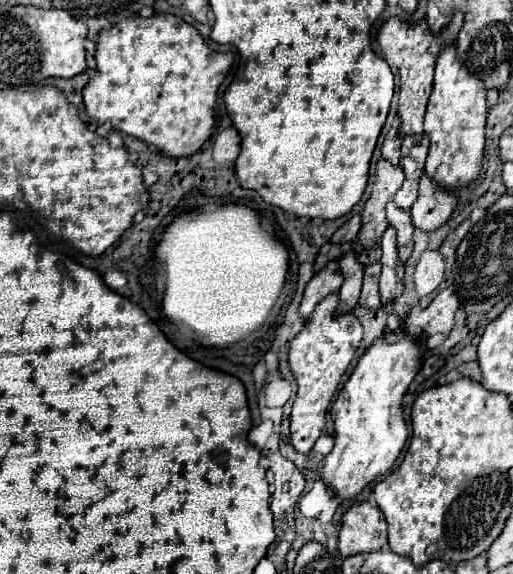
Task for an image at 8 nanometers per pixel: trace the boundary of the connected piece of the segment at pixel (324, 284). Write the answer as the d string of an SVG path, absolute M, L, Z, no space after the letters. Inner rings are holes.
M330 261L322 271L318 271L312 281L306 285L302 303L300 303L300 313L308 319L314 311L314 307L330 293L338 293L342 285L342 273L338 261Z

